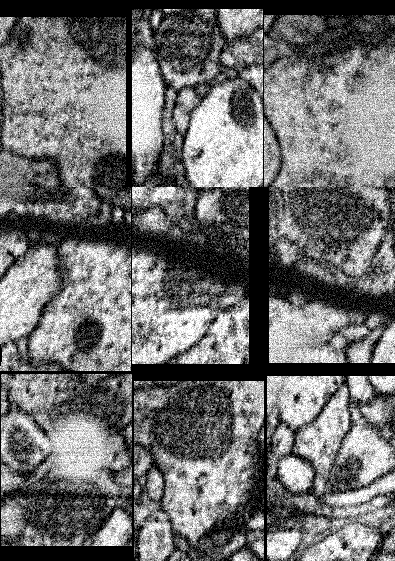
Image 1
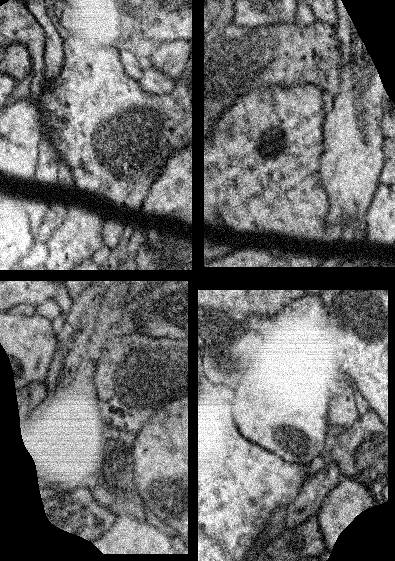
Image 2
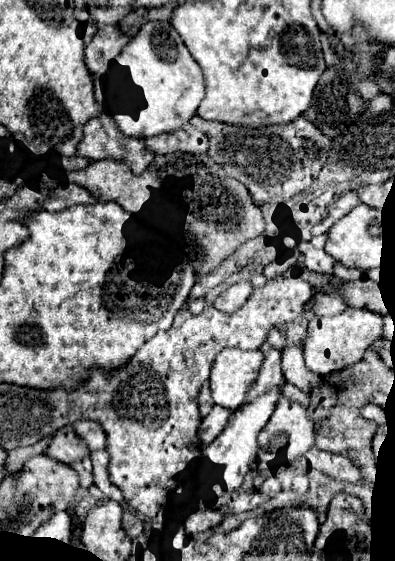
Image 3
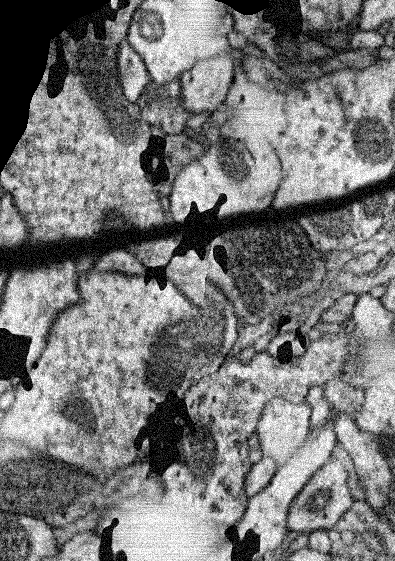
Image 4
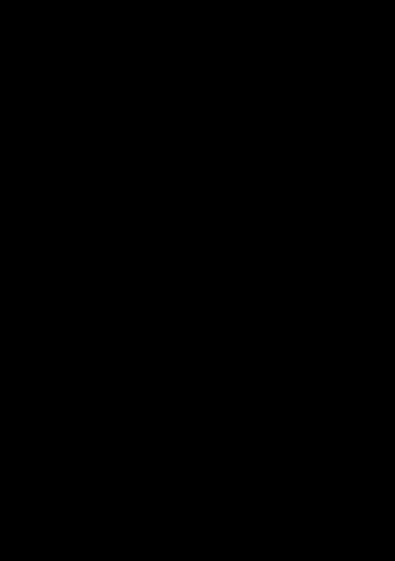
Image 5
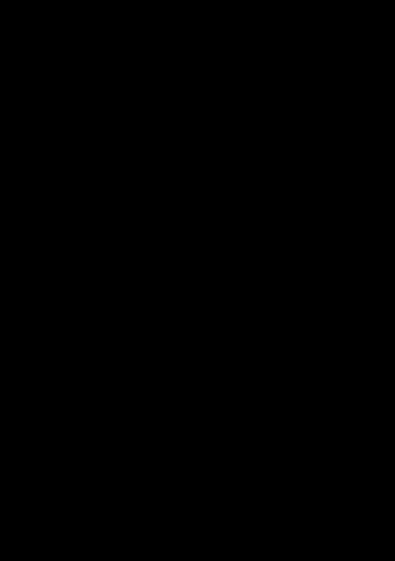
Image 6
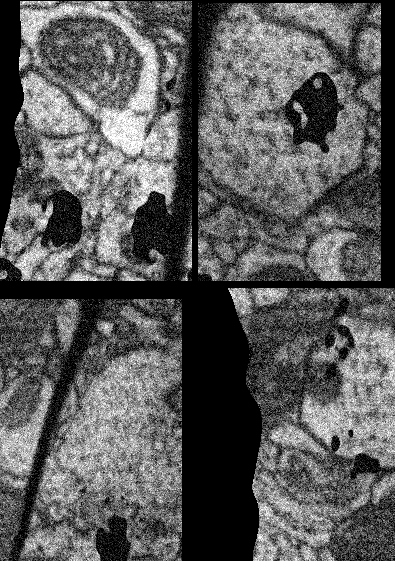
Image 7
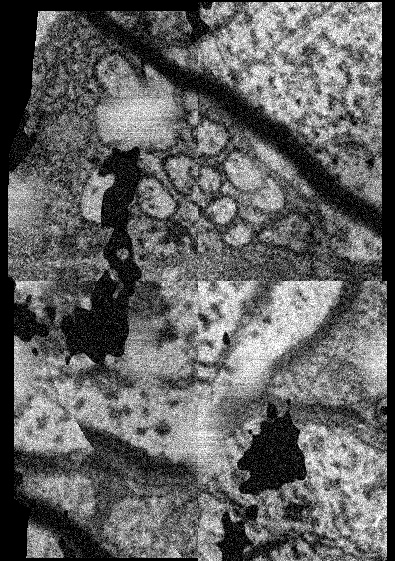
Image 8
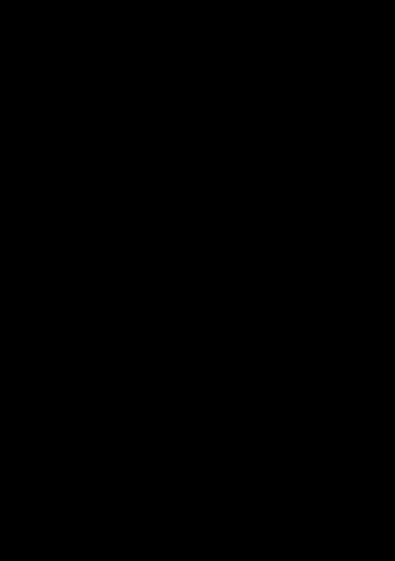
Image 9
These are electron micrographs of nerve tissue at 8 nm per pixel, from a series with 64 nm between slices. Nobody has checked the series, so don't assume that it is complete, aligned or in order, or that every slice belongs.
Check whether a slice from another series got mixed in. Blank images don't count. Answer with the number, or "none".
8

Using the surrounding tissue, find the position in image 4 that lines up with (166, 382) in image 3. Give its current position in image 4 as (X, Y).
(214, 428)

